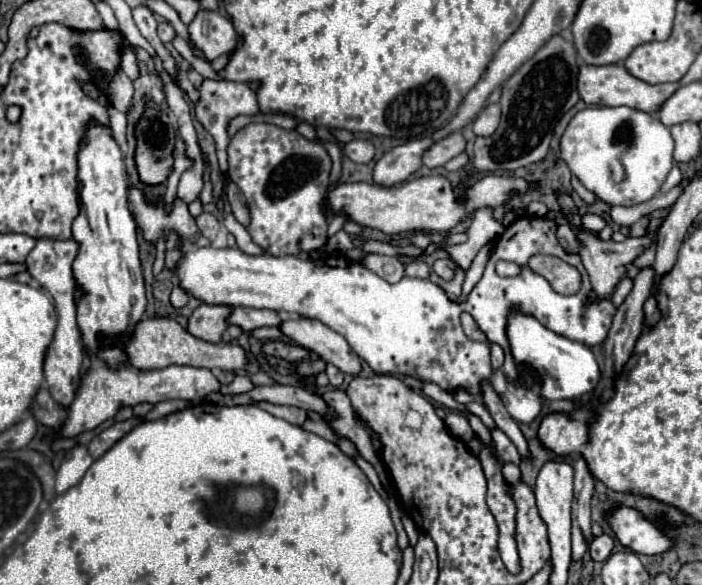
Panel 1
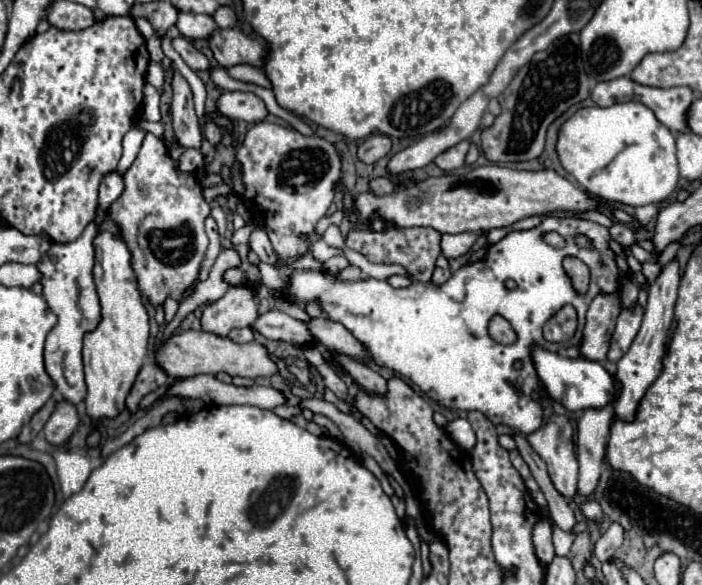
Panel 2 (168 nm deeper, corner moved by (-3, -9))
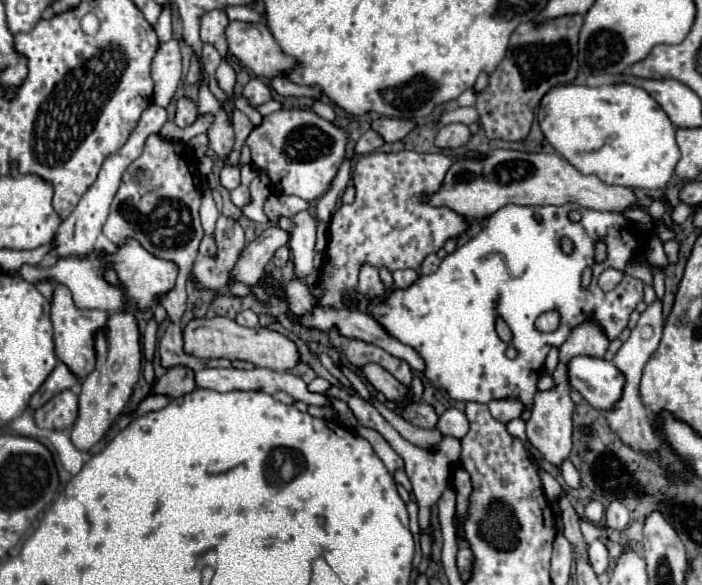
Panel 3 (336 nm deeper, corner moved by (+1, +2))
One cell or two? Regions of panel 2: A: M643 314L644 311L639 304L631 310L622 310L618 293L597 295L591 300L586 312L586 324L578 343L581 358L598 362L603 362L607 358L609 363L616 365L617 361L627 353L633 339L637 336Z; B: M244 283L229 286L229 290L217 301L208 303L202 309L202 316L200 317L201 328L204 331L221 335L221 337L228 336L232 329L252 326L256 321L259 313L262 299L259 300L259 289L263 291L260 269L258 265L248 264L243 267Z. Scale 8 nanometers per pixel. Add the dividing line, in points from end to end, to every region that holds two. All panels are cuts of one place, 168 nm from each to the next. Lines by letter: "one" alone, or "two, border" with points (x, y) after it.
A: two, border (622, 310), (615, 321), (606, 357)
B: one

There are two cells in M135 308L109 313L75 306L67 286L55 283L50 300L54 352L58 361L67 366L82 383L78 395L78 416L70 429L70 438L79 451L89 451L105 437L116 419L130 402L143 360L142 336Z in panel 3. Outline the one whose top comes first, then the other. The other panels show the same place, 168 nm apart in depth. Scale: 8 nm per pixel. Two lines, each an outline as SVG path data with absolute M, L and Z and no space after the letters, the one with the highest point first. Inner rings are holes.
M55 283L50 300L55 357L67 366L67 369L78 378L79 382L87 378L93 370L96 363L94 335L97 329L105 327L109 315L108 311L77 308L69 288Z
M124 308L110 313L105 327L94 335L96 363L92 372L83 379L81 394L78 395L78 416L70 429L70 438L79 451L89 451L105 437L116 419L124 413L130 402L141 371L143 360L142 336L139 332L135 308Z

